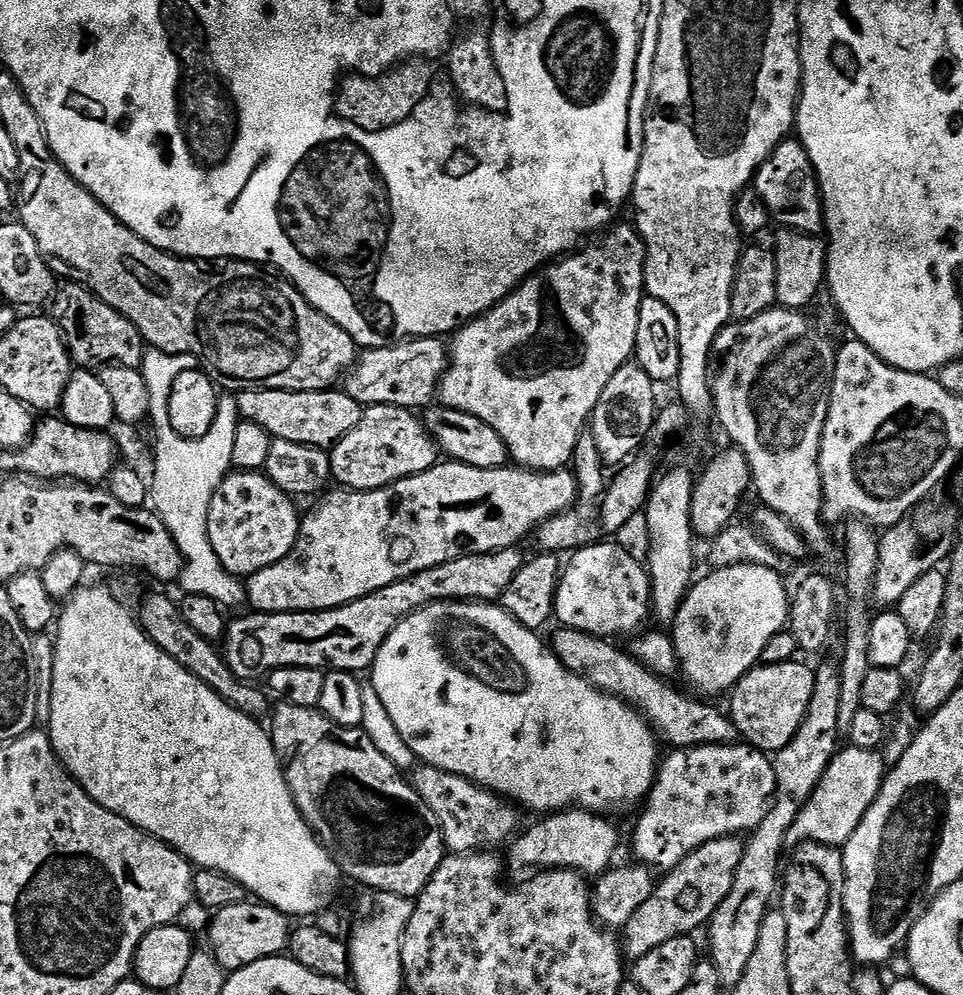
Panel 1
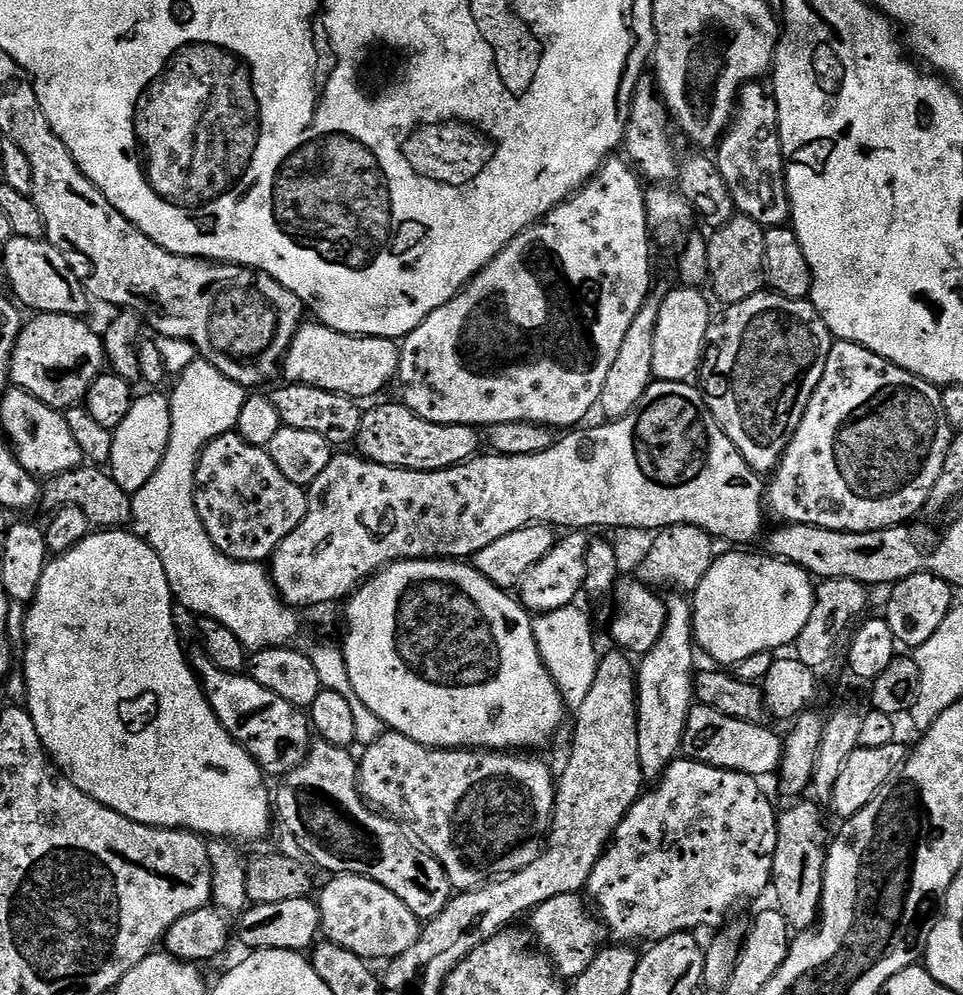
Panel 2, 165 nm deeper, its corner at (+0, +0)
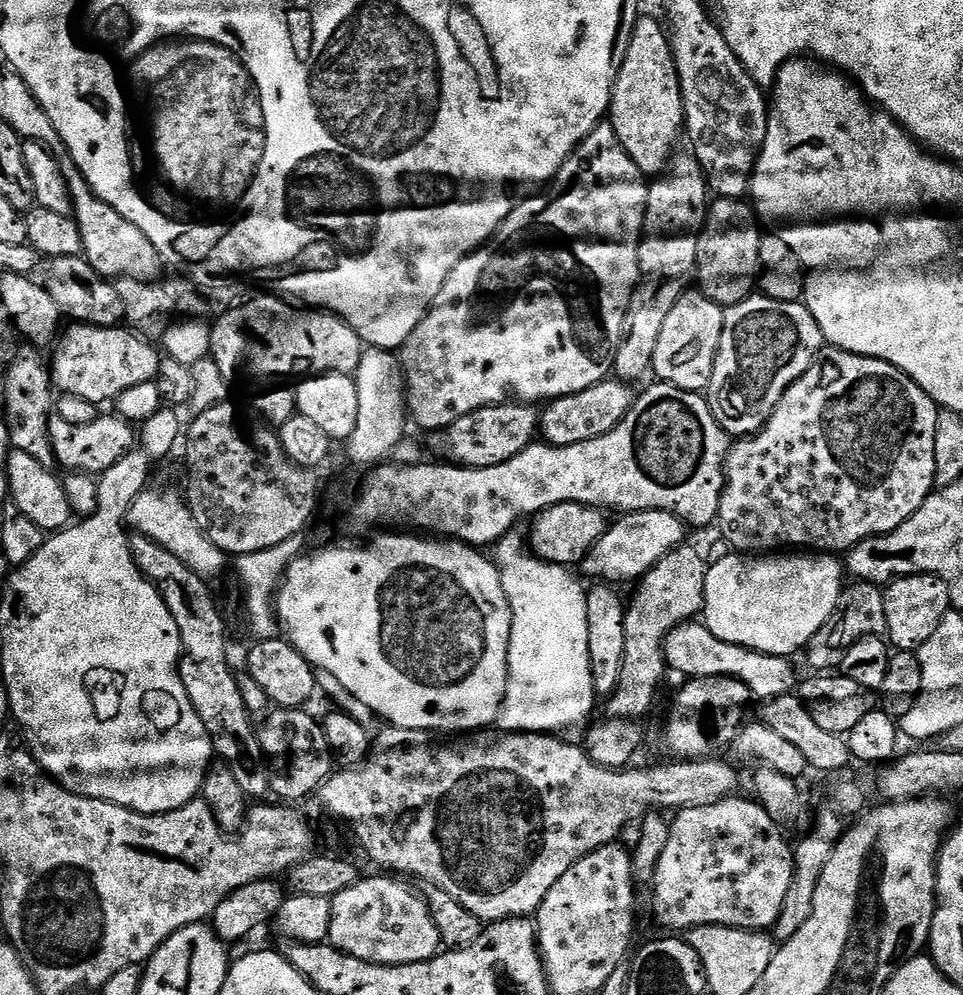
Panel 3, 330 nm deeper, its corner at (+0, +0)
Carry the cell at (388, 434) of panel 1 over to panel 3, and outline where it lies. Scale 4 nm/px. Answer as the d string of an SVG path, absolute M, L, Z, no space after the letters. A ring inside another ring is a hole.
M509 402L507 404L491 404L485 408L474 410L470 414L460 416L450 427L431 433L428 444L438 452L445 461L466 468L485 468L486 466L502 466L502 462L510 462L522 450L526 450L537 439L540 427L540 412L528 402Z

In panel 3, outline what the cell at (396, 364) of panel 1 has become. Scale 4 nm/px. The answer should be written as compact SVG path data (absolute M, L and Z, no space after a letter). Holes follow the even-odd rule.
M276 294L267 295L256 296L253 300L222 313L211 325L210 357L217 364L219 373L229 386L244 384L247 380L253 380L254 383L260 384L259 386L268 386L273 382L287 381L284 380L287 376L303 378L321 372L355 373L365 345L359 334L345 320L323 310L305 310L303 307L293 306Z

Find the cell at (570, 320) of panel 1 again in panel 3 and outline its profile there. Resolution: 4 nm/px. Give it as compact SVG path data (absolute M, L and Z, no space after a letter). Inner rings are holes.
M602 122L583 142L566 158L555 178L548 181L546 187L537 196L521 199L516 209L505 218L504 225L496 235L484 245L470 253L446 278L438 298L428 309L428 313L418 322L410 338L399 349L400 364L404 367L406 399L411 423L427 430L443 430L460 416L470 414L479 408L491 404L509 402L547 402L560 396L573 396L595 384L601 384L613 375L616 367L616 355L624 329L624 316L632 301L632 295L640 281L640 237L644 230L644 215L648 205L649 181L644 173L634 166L630 154L622 150L618 134L614 134L612 125Z

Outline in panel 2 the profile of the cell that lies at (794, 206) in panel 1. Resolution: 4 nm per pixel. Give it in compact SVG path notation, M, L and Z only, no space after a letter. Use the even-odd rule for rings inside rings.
M753 82L744 85L732 127L724 133L714 152L714 159L722 178L726 178L726 186L730 190L730 198L734 198L739 215L754 218L766 230L778 228L789 223L792 214L792 203L788 197L788 181L784 162L784 147L780 141L780 119L776 98L763 83Z

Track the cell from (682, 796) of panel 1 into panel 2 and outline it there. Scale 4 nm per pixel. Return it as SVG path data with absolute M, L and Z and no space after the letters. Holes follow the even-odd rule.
M677 758L672 761L670 767L666 769L658 783L653 787L657 788L653 792L645 791L637 800L635 806L624 815L618 830L612 836L611 844L604 849L604 852L598 858L598 862L594 866L586 885L587 895L590 900L590 895L592 895L593 901L591 900L591 903L602 921L607 935L616 939L613 941L624 946L632 946L637 943L635 940L655 942L670 938L679 932L695 933L696 928L716 930L725 923L724 915L731 908L738 907L743 900L752 900L755 896L762 895L764 891L769 891L772 883L772 856L776 853L776 847L778 846L778 826L776 825L778 812L777 809L772 809L772 804L768 801L767 794L760 789L760 784L761 781L757 777L747 776L734 770L722 770L697 760Z

